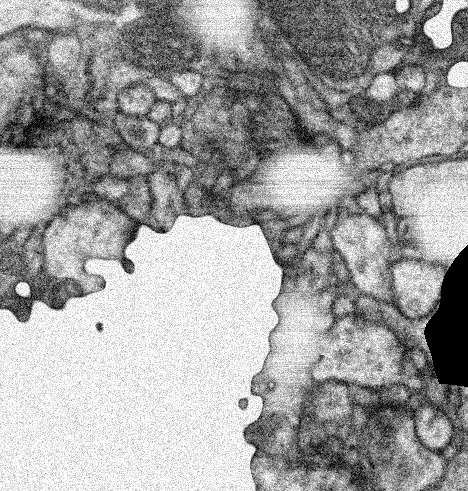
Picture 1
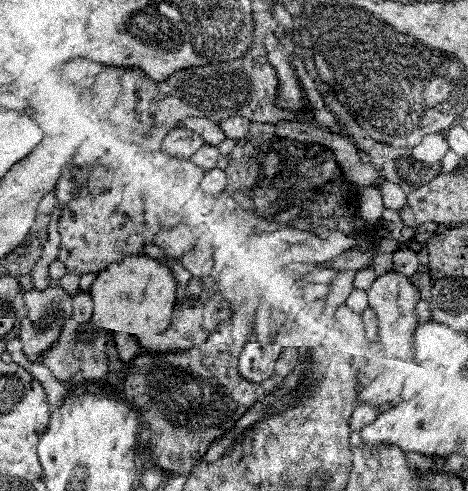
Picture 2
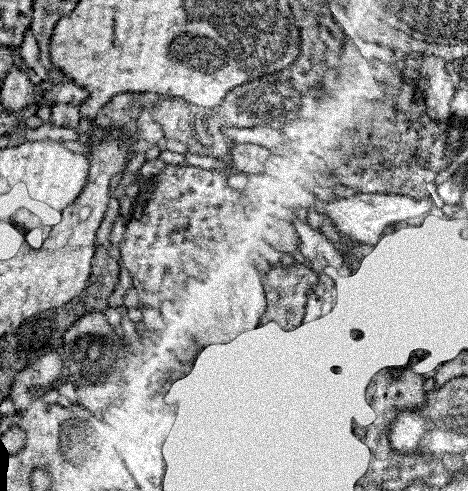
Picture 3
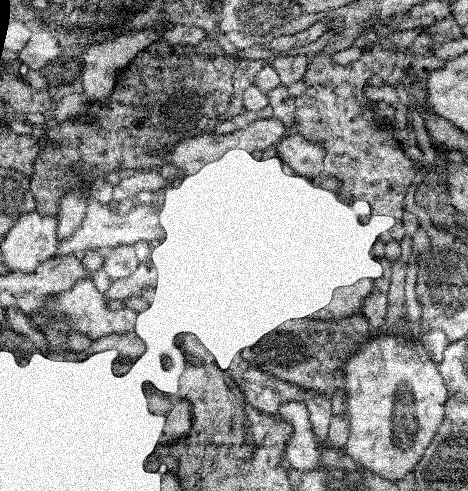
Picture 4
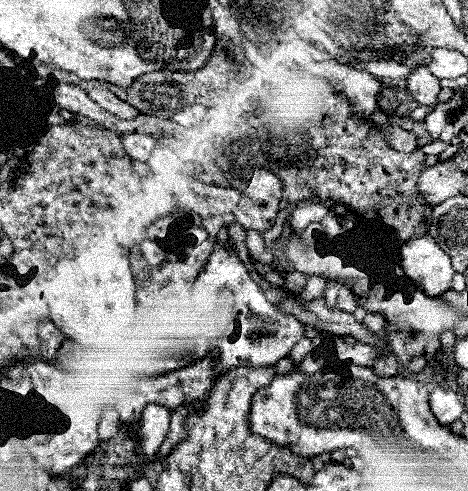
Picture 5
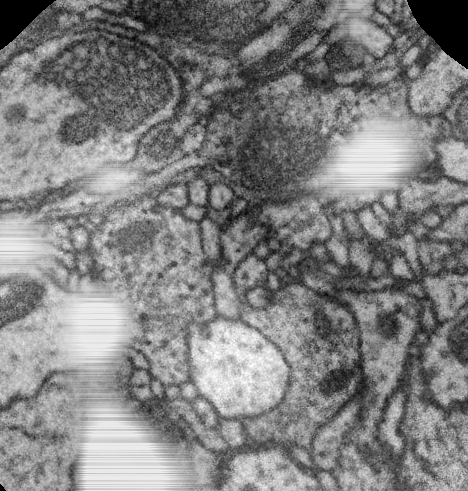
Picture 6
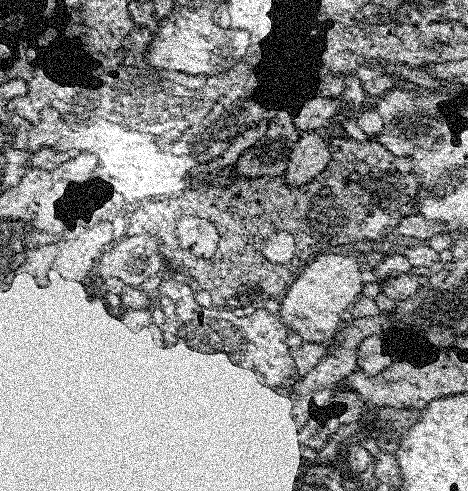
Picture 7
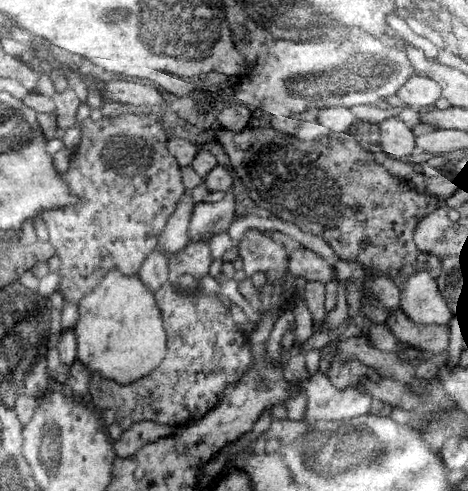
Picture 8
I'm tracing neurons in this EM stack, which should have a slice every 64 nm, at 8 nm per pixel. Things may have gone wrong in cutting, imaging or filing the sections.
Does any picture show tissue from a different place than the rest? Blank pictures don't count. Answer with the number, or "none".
7

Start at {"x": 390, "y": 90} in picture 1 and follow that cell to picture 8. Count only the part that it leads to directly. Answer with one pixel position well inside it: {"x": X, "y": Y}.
{"x": 397, "y": 141}

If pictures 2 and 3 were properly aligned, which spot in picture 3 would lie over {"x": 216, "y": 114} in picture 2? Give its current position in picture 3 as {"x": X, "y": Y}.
{"x": 274, "y": 120}

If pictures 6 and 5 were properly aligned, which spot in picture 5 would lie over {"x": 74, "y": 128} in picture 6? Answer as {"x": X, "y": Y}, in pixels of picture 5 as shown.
{"x": 105, "y": 29}

